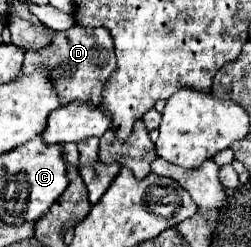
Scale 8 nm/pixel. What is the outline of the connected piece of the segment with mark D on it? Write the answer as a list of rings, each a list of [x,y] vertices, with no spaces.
[[[74,24],[70,30],[51,32],[52,42],[50,42],[50,46],[42,48],[42,54],[40,54],[40,50],[26,52],[22,72],[32,70],[38,62],[46,62],[46,58],[50,58],[50,66],[54,66],[54,86],[58,90],[58,98],[62,104],[68,104],[72,100],[86,100],[90,104],[100,104],[106,80],[116,66],[114,42],[112,42],[110,30]]]

